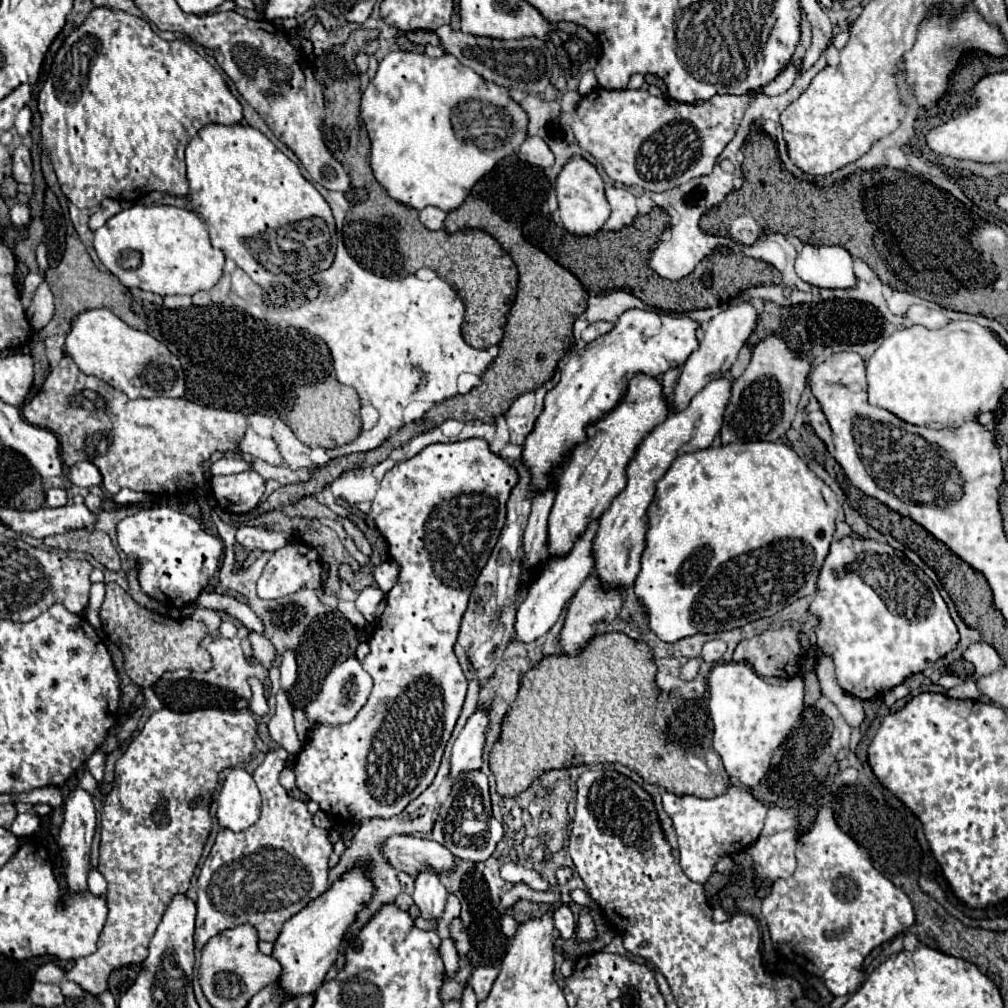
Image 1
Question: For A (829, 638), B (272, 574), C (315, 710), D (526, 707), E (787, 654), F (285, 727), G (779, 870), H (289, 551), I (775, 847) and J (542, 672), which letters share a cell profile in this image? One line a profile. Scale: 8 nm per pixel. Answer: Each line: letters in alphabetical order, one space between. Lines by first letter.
A
B H
C
D J
E
F
G I

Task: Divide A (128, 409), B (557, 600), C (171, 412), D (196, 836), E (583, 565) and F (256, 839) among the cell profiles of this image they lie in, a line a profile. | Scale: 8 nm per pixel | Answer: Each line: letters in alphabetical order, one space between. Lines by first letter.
A C
B E
D
F

